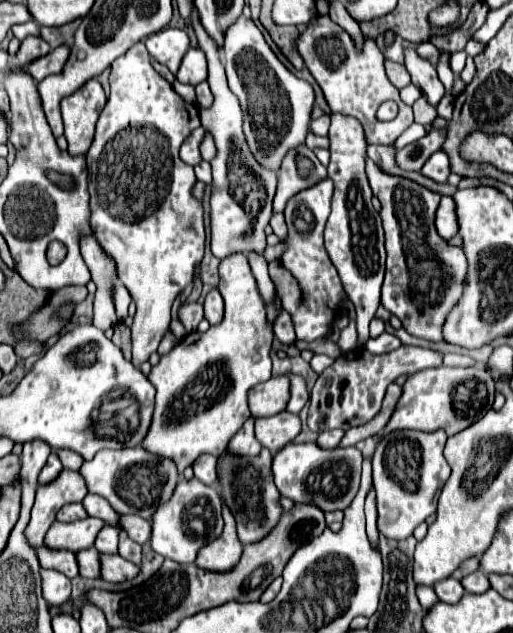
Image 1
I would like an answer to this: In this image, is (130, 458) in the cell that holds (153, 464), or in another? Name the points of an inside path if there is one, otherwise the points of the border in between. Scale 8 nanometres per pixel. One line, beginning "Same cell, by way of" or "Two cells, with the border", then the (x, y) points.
Same cell, by way of (143, 457)

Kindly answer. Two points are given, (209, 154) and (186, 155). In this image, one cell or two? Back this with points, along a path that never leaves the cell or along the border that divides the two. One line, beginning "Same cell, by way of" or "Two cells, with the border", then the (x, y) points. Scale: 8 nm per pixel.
Two cells, with the border (203, 160), (201, 156), (201, 144), (204, 139), (205, 133), (207, 132)

